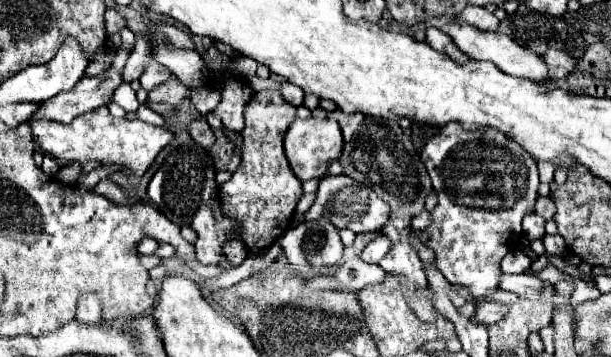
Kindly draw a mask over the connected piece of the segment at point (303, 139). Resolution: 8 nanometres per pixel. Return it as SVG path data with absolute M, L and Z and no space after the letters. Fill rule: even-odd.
M309 117L309 119L295 119L291 123L291 127L285 133L283 145L285 145L285 155L289 159L289 165L291 165L293 173L301 181L307 181L307 179L313 179L313 177L321 179L321 177L327 175L329 163L337 161L339 155L341 155L343 137L341 137L339 125L333 119Z

